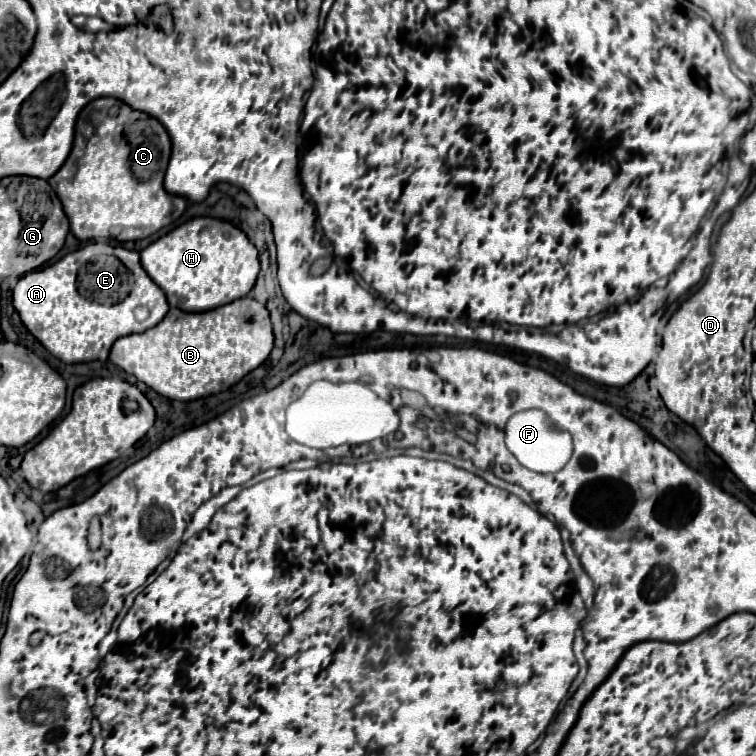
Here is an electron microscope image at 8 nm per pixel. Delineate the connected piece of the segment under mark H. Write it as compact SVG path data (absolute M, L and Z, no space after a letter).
M194 217L150 243L140 253L140 263L166 293L170 307L182 311L210 311L242 299L254 287L260 271L258 251L246 233L212 217Z

